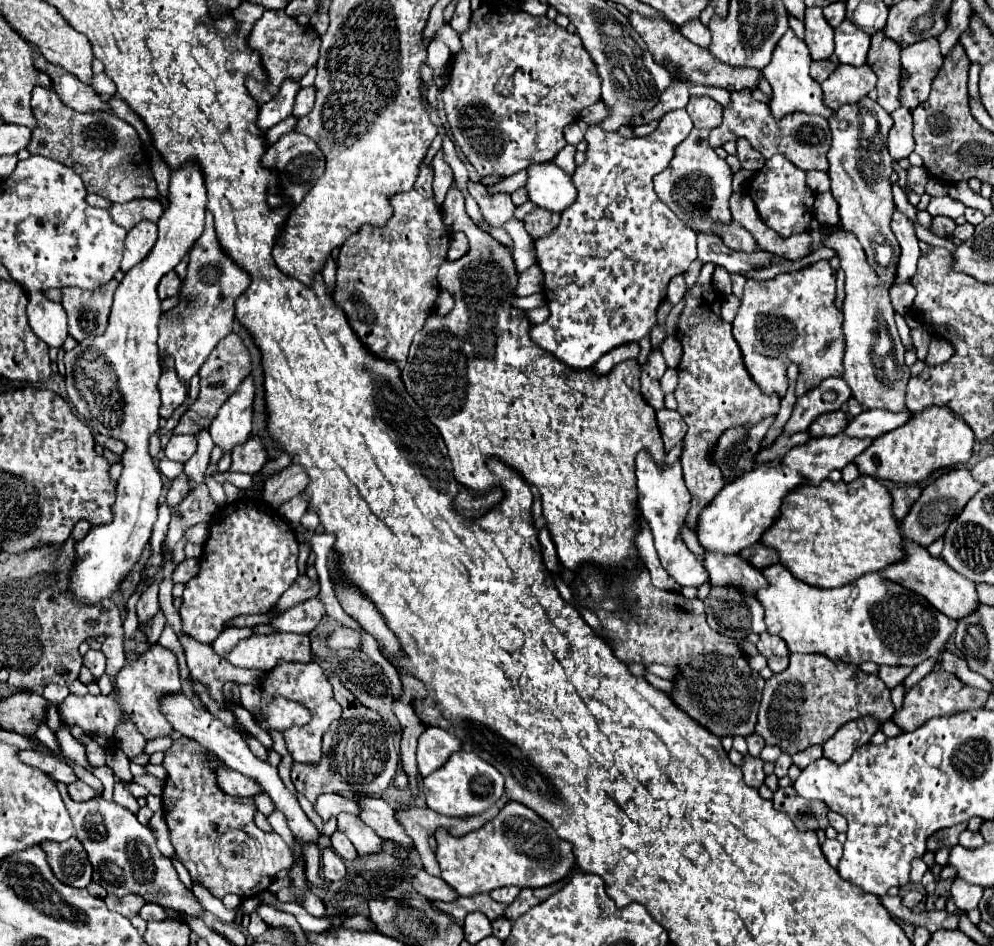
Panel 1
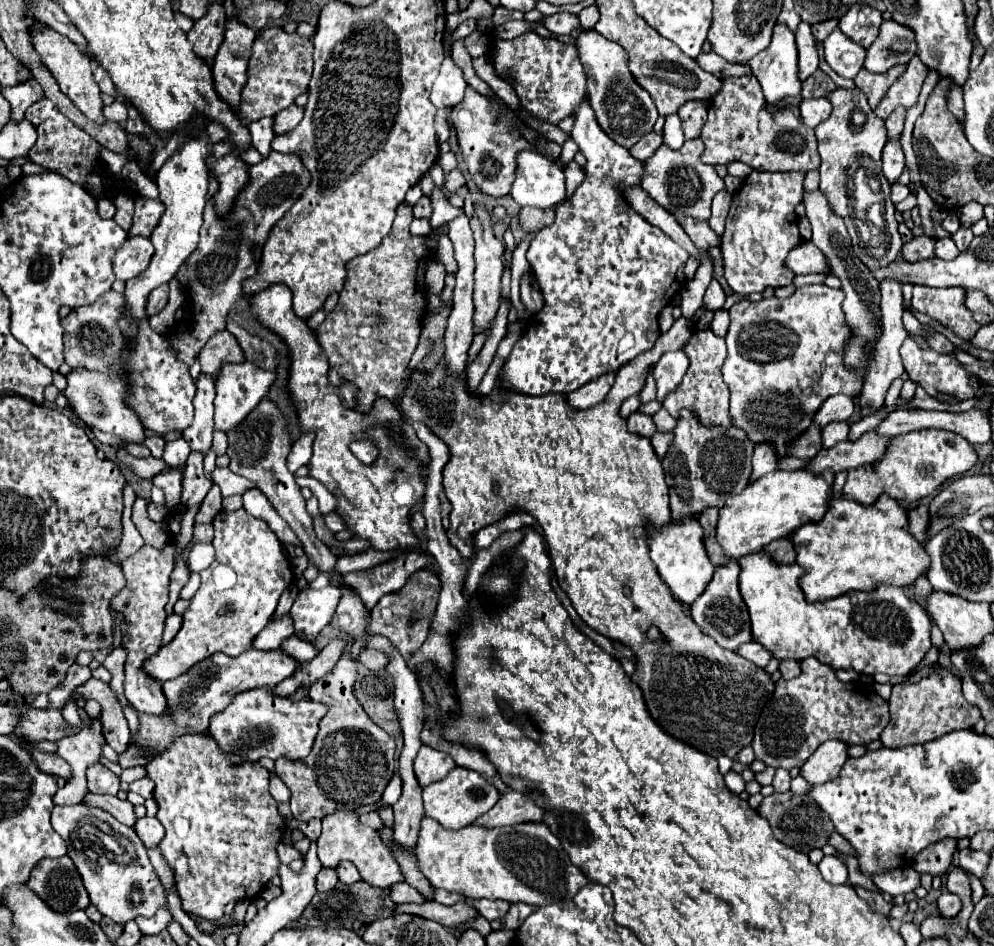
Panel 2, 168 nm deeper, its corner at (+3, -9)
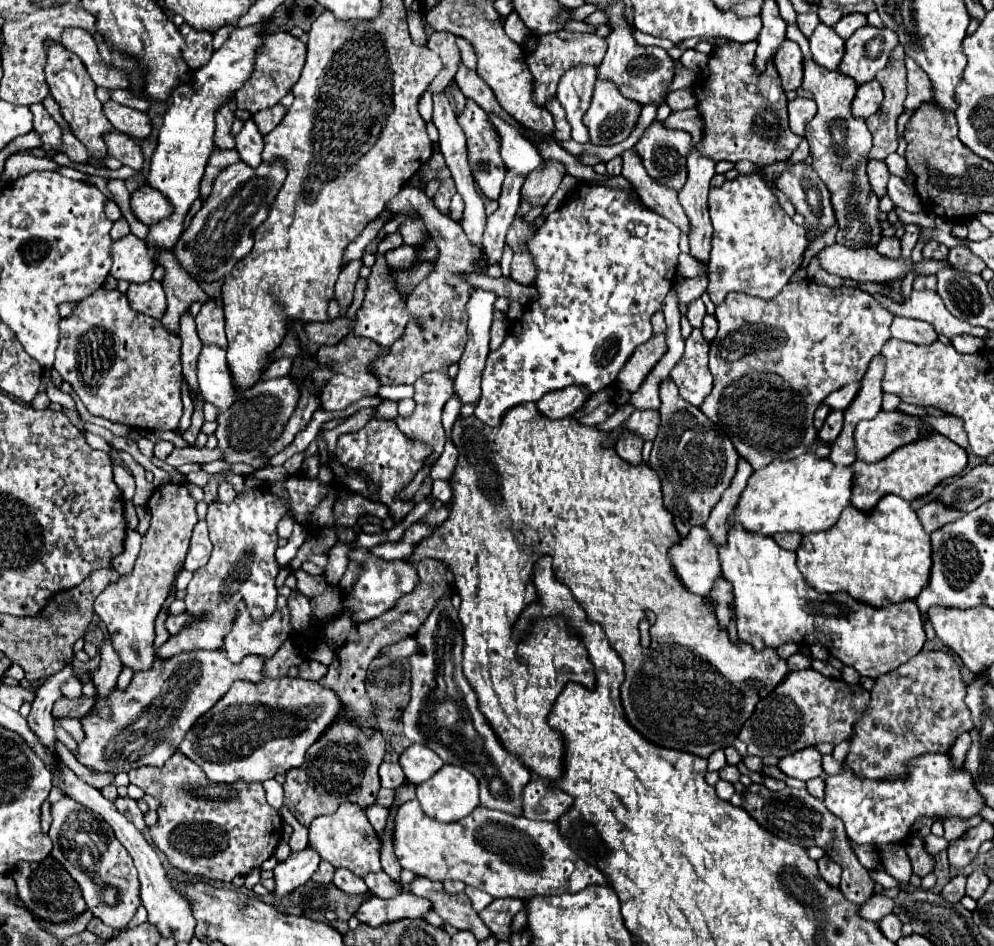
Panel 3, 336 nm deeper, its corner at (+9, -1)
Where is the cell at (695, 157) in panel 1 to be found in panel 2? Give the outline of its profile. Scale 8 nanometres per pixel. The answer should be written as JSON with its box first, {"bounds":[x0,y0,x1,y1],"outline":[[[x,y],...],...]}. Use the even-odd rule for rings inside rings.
{"bounds":[642,139,724,221],"outline":[[[692,139],[692,141],[686,141],[684,147],[680,147],[678,151],[666,145],[660,145],[658,151],[648,159],[648,171],[644,173],[642,189],[668,213],[672,213],[678,221],[686,217],[708,221],[712,215],[710,211],[712,197],[724,189],[724,181],[714,171],[714,167],[700,161],[702,151],[704,151],[702,139]]]}

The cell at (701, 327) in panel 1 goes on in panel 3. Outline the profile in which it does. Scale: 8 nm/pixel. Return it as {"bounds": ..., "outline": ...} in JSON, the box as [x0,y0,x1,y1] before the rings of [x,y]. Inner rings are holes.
{"bounds":[670,329,712,405],"outline":[[[694,329],[686,339],[682,359],[670,371],[670,379],[678,385],[682,399],[692,405],[700,405],[712,391],[712,375],[708,371],[708,349],[710,345],[702,339],[700,329]]]}

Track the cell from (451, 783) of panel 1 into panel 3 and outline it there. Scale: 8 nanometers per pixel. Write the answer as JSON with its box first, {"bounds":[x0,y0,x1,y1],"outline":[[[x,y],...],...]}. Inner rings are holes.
{"bounds":[416,765,478,823],"outline":[[[444,765],[432,779],[428,779],[426,783],[418,785],[416,791],[416,799],[420,801],[424,813],[440,823],[450,823],[450,821],[460,821],[464,817],[468,817],[478,805],[478,779],[466,771],[464,767],[458,765]]]}

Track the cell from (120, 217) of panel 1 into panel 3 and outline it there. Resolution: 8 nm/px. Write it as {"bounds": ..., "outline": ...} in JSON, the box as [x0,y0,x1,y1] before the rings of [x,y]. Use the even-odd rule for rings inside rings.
{"bounds":[132,185,172,227],"outline":[[[144,185],[132,195],[132,211],[144,225],[150,227],[158,221],[168,219],[168,215],[172,213],[172,207],[162,193],[154,191],[154,187],[150,185]]]}

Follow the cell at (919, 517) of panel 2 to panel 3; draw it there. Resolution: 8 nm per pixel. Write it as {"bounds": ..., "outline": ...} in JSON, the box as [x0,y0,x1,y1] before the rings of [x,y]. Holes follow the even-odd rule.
{"bounds":[918,501,964,533],"outline":[[[930,501],[922,509],[918,509],[918,517],[920,517],[920,523],[922,523],[922,527],[924,527],[926,533],[938,531],[940,527],[944,527],[944,525],[960,519],[962,515],[964,515],[962,511],[950,509],[942,501]]]}

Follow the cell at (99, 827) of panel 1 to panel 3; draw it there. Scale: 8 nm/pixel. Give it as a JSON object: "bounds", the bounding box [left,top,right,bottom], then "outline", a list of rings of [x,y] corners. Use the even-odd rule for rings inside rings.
{"bounds":[48,799,140,929],"outline":[[[60,799],[52,805],[52,825],[48,837],[52,839],[50,857],[54,857],[80,885],[84,901],[94,917],[112,929],[124,929],[138,907],[140,883],[126,847],[114,839],[110,825],[74,799]]]}

